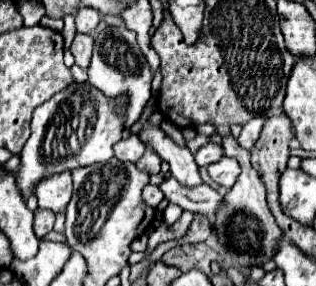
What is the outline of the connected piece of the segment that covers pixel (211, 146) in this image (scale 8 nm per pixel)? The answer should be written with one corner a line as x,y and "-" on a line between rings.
207,143
207,145
203,145
203,147
195,153
195,161
197,161
199,167
211,165
211,163
219,161
221,157
225,157
221,143

